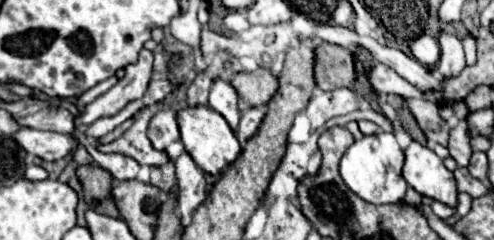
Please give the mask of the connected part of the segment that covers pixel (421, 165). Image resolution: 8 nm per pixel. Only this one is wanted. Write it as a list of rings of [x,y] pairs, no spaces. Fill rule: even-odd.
[[[410,142],[404,150],[406,162],[402,168],[402,176],[416,192],[438,200],[450,208],[458,206],[458,190],[454,182],[454,174],[446,170],[442,160],[426,146],[418,142]]]

